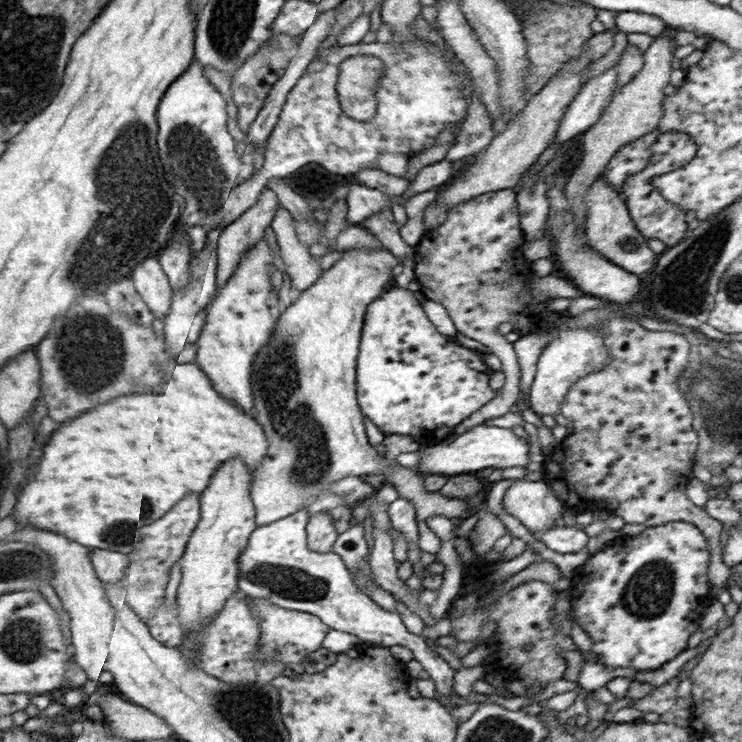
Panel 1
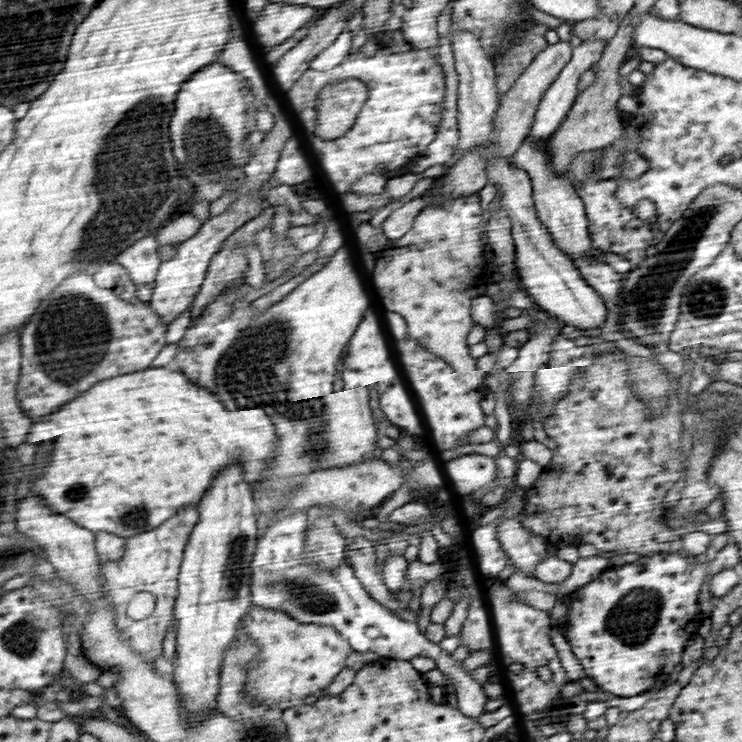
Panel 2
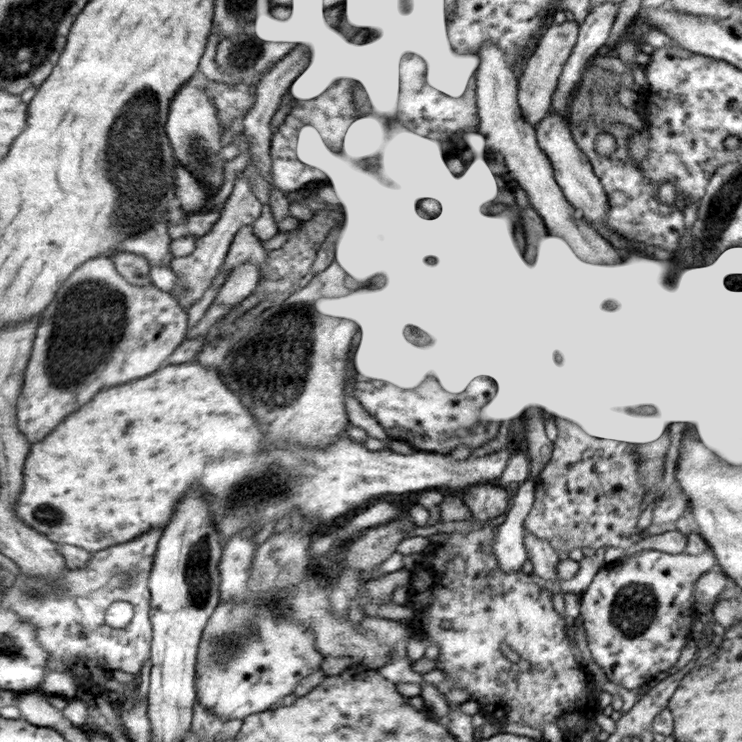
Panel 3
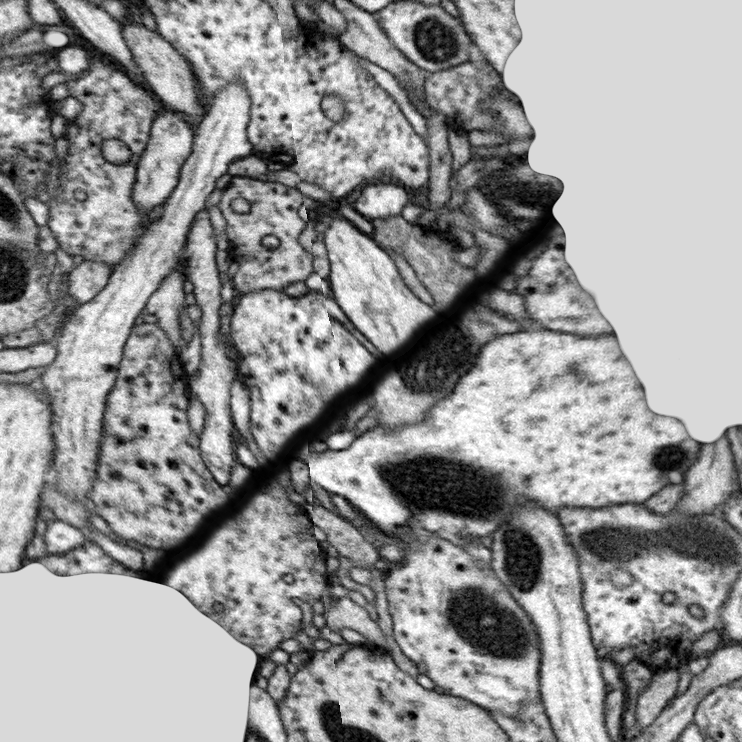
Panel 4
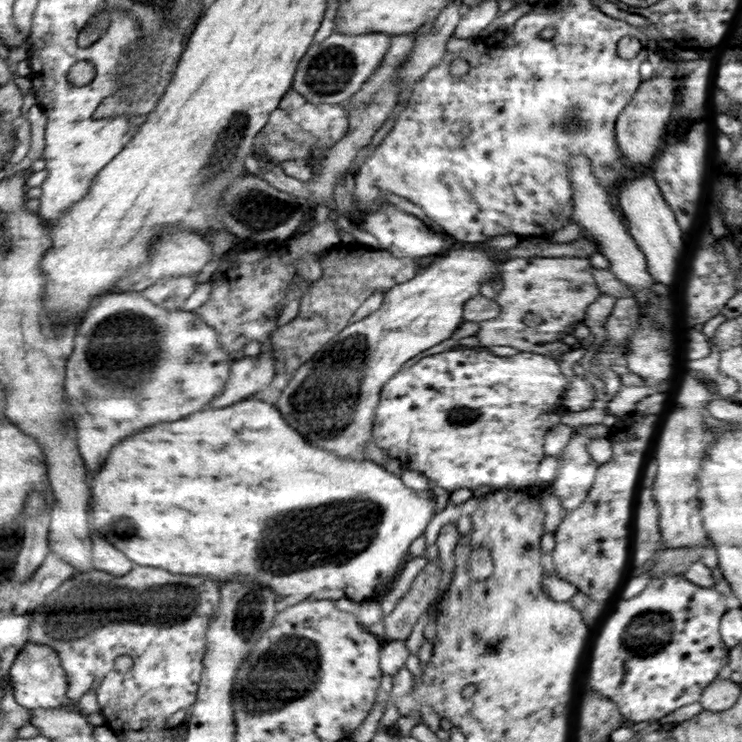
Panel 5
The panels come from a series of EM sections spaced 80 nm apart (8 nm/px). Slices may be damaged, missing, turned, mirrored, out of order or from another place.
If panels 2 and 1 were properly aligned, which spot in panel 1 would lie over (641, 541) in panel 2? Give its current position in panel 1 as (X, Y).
(657, 510)

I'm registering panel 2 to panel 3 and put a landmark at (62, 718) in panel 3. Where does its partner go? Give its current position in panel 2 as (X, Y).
(69, 714)

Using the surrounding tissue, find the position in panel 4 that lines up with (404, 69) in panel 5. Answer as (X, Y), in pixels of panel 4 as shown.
(377, 46)

